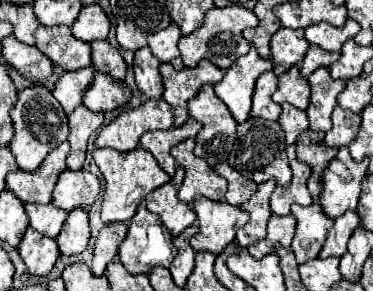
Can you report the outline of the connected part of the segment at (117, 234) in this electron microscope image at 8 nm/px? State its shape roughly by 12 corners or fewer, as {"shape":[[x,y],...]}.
{"shape":[[110,223],[96,239],[92,273],[104,275],[118,255],[126,223]]}

